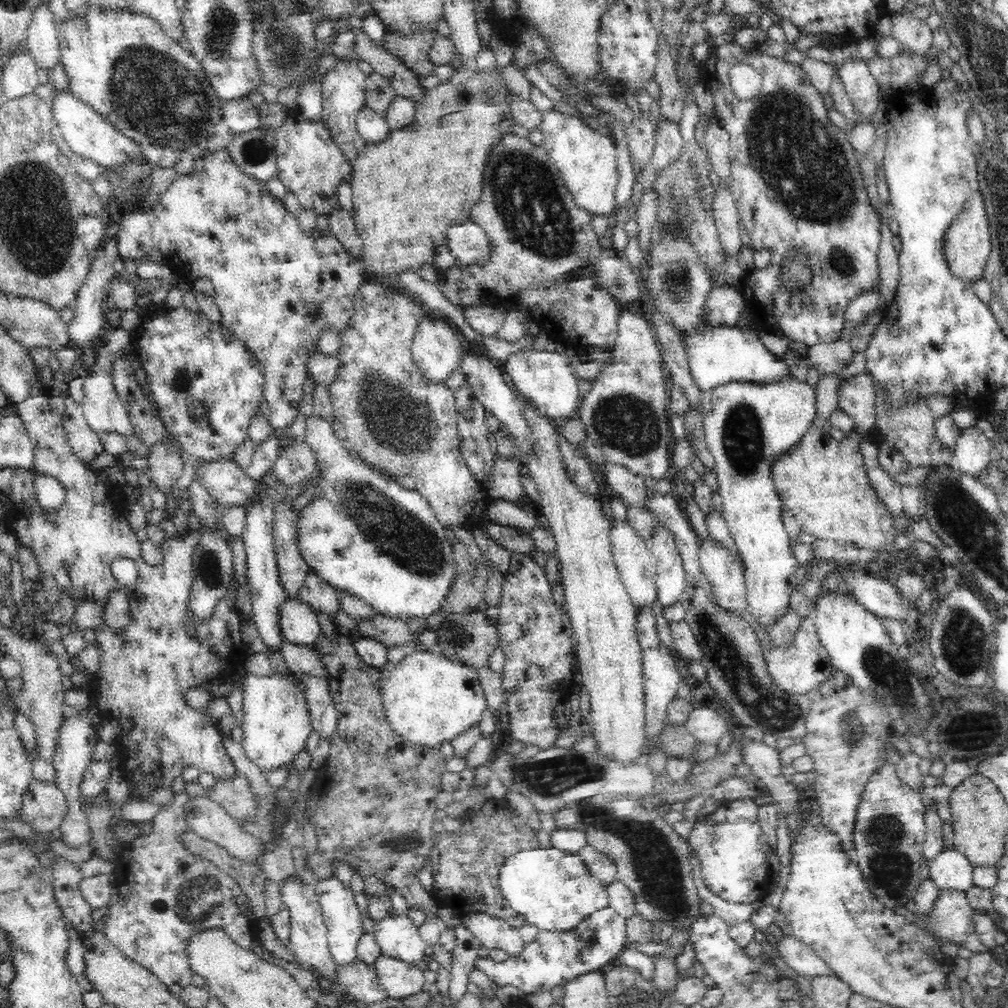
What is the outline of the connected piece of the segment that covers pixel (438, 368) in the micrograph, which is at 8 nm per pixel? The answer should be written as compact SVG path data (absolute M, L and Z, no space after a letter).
M430 314L419 322L411 354L423 378L446 386L452 372L460 370L464 352L453 328L442 316Z

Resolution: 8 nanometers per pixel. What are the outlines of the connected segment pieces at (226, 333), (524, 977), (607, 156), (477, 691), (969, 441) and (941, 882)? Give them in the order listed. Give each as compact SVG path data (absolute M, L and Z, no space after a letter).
M182 305L177 309L168 308L167 311L166 309L155 309L151 313L144 312L143 320L138 328L134 330L133 334L135 337L133 340L134 346L139 355L140 368L146 372L146 390L151 397L154 397L157 413L163 423L166 423L165 426L169 428L169 432L174 436L177 434L177 439L181 442L181 446L183 446L183 452L196 458L202 458L204 461L234 460L236 448L240 444L244 444L244 440L249 438L249 426L252 424L254 416L257 416L263 407L265 377L262 371L263 367L255 358L254 352L249 350L242 342L239 342L238 338L220 323L210 322L206 317L192 312Z
M610 907L598 910L585 918L577 928L568 932L539 931L532 944L525 943L522 956L508 958L506 962L495 962L490 958L478 958L476 969L484 972L500 986L512 985L525 995L538 991L551 991L554 986L565 985L584 974L592 974L607 969L625 948L627 930L626 919L620 917Z
M554 109L543 114L540 129L545 135L544 150L561 174L576 205L592 216L611 216L616 209L614 192L618 184L615 143L589 127L584 119Z
M421 648L408 650L396 665L381 668L382 704L397 734L425 748L439 747L479 724L488 706L477 669Z
M965 427L959 431L953 449L954 462L962 473L972 477L986 474L988 464L995 458L991 440L977 427Z
M956 849L944 852L930 864L930 879L940 892L964 892L970 890L973 882L974 867L968 858Z

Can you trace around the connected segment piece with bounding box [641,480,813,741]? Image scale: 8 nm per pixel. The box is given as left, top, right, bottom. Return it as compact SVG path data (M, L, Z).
M647 480L645 484L650 496L646 504L641 505L642 509L648 511L657 524L674 535L676 546L683 558L685 587L679 602L686 613L684 620L693 630L700 645L702 653L700 662L707 670L707 682L723 698L736 727L756 726L763 733L769 732L777 738L793 738L801 741L806 734L806 719L812 708L812 694L791 695L774 685L774 681L768 675L762 646L758 643L751 622L718 606L710 583L701 571L700 540L690 525L684 507L679 506L679 501L671 494L664 495L652 491L652 481Z

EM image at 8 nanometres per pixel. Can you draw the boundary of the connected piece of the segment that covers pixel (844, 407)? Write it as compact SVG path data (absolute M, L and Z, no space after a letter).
M866 371L846 380L838 388L839 409L854 421L854 430L865 436L875 427L876 385Z

